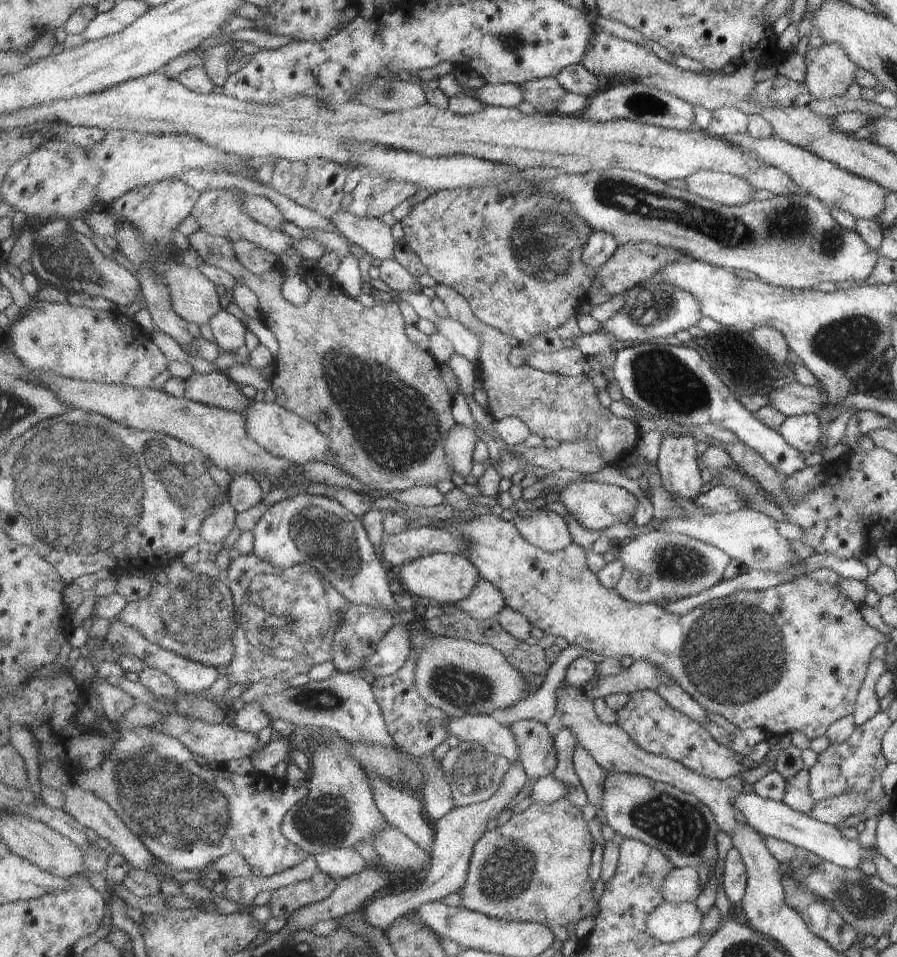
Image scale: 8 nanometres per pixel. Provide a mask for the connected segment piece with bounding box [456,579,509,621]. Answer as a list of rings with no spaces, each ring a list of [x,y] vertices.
[[[486,579],[479,582],[466,600],[456,605],[474,618],[483,621],[496,618],[506,606],[509,606],[507,596],[495,584]]]

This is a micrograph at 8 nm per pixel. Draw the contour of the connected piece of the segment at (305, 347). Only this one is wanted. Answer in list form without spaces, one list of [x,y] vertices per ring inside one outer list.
[[[196,228],[194,233],[188,236],[191,246],[193,246],[196,253],[199,254],[199,258],[209,265],[222,268],[234,276],[238,284],[250,287],[258,296],[261,302],[261,309],[263,310],[263,320],[266,324],[276,333],[279,343],[281,344],[281,351],[279,354],[279,360],[277,360],[277,373],[274,377],[273,390],[277,395],[276,402],[280,403],[284,408],[289,411],[302,415],[306,420],[311,423],[317,424],[320,428],[320,432],[323,432],[332,440],[332,452],[336,454],[336,460],[338,460],[338,468],[356,479],[360,480],[363,484],[368,484],[370,488],[374,490],[384,490],[386,492],[392,492],[392,490],[406,490],[407,488],[414,488],[415,486],[436,486],[444,495],[449,495],[456,487],[456,484],[452,482],[452,472],[455,472],[452,468],[452,464],[448,462],[448,454],[446,454],[446,442],[454,430],[454,426],[458,426],[456,418],[454,418],[454,398],[450,396],[450,388],[440,372],[440,366],[434,359],[435,356],[427,350],[420,350],[410,338],[408,338],[408,332],[406,332],[406,318],[400,310],[398,302],[393,301],[386,305],[376,305],[374,308],[366,308],[362,302],[350,296],[342,288],[342,285],[335,279],[332,274],[326,272],[320,272],[320,270],[314,270],[308,274],[308,284],[313,290],[310,302],[305,305],[296,306],[292,304],[283,293],[283,286],[288,280],[289,271],[283,267],[276,268],[273,271],[266,274],[259,275],[252,272],[249,268],[246,268],[242,261],[238,258],[235,249],[235,242],[232,239],[217,237],[211,235],[207,231]]]

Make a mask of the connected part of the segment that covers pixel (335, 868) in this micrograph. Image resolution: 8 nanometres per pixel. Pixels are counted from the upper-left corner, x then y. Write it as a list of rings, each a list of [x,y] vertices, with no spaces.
[[[354,847],[330,849],[326,853],[318,853],[316,859],[320,871],[331,874],[336,879],[360,874],[369,867],[369,862]]]

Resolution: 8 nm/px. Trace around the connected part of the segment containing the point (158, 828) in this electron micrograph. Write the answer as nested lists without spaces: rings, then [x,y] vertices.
[[[100,678],[96,691],[108,718],[122,736],[115,742],[107,760],[98,769],[76,773],[73,776],[74,784],[96,793],[111,804],[162,862],[172,866],[174,870],[189,868],[199,873],[200,869],[216,862],[218,858],[238,851],[246,858],[254,875],[273,877],[298,866],[310,856],[310,853],[292,842],[283,831],[287,814],[308,795],[306,784],[293,787],[273,775],[260,774],[258,771],[240,776],[230,772],[226,766],[202,766],[196,760],[196,753],[177,738],[161,733],[153,727],[121,727],[125,714],[138,706],[139,702],[134,696]]]

